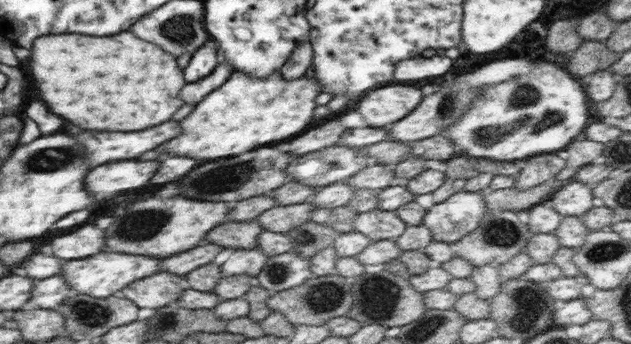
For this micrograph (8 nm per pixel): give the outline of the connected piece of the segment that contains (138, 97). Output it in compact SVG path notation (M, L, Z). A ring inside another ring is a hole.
M125 31L115 37L91 37L91 35L45 35L37 39L31 57L31 71L41 91L41 99L49 109L71 123L91 131L143 131L147 127L161 125L179 111L185 103L179 99L181 89L187 85L183 69L177 59L163 51L155 43L147 43Z

